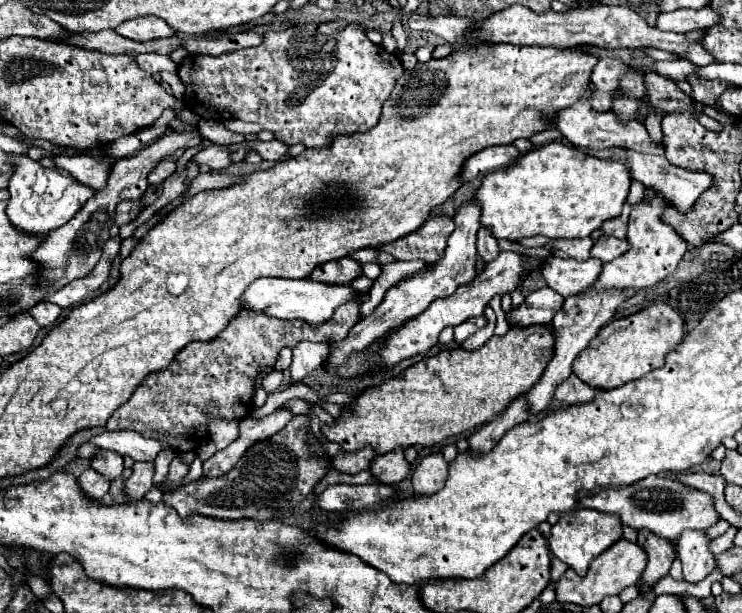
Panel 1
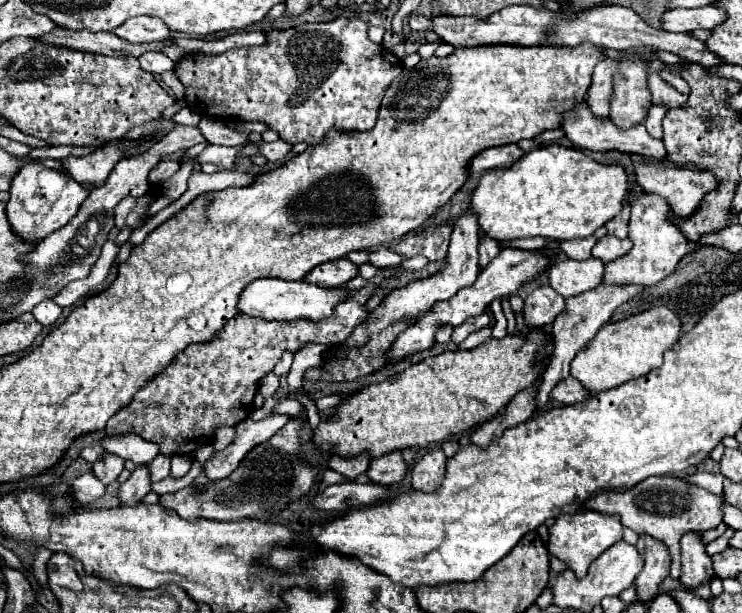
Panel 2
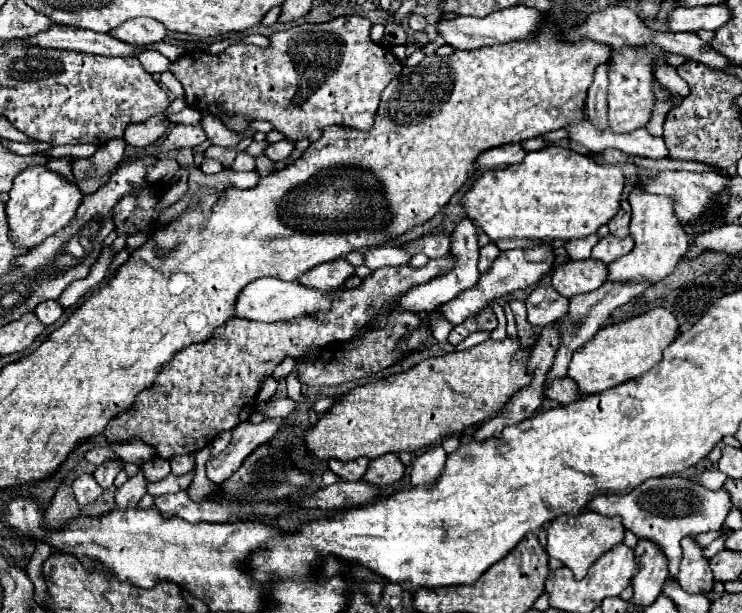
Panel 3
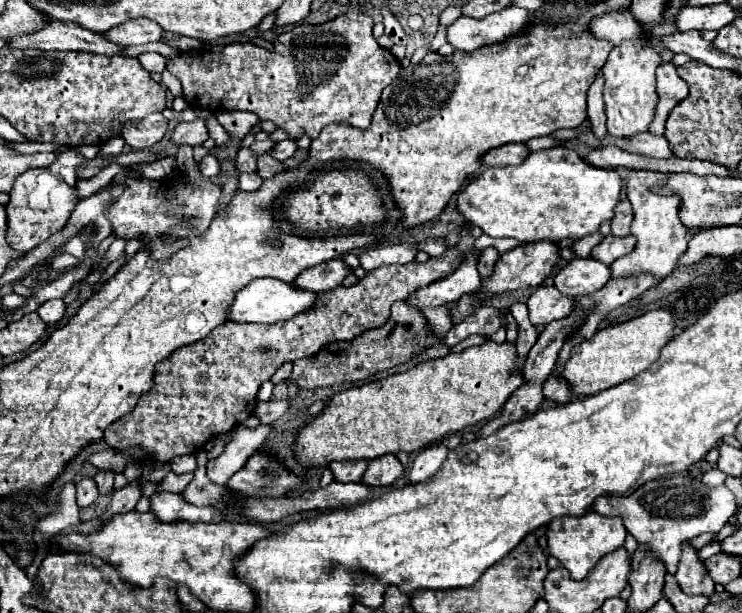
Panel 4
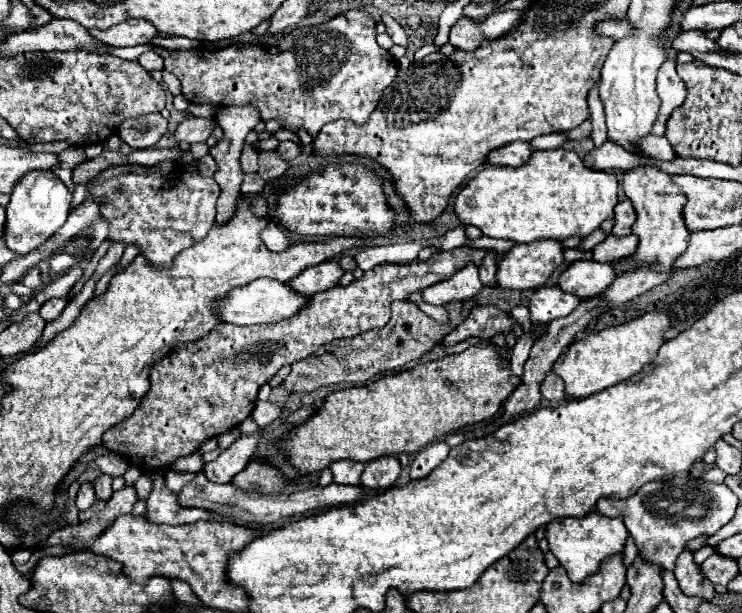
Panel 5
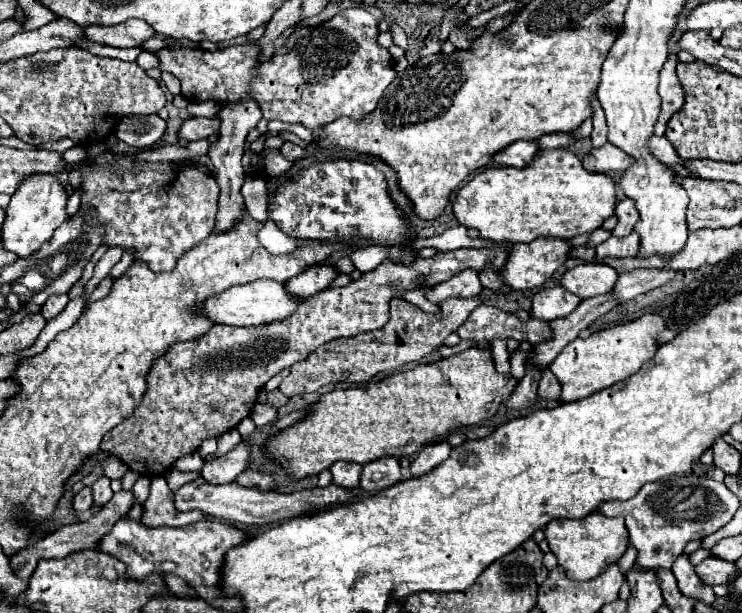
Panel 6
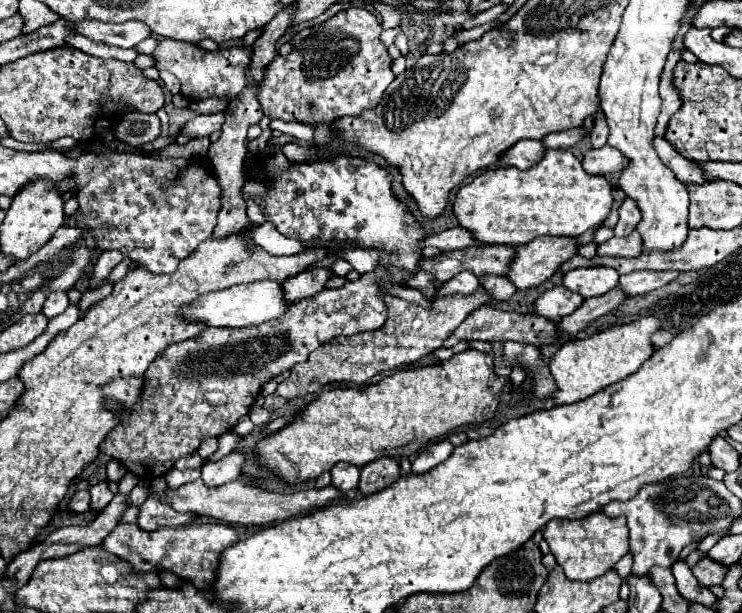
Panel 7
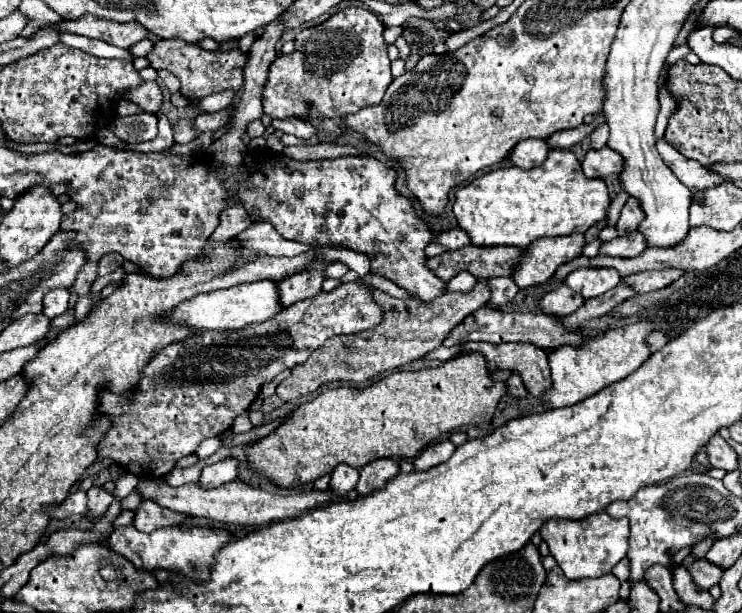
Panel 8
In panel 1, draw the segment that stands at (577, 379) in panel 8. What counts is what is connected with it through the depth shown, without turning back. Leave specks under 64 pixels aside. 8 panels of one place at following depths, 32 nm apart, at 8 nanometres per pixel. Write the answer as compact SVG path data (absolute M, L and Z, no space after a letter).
M652 304L646 310L640 310L640 312L632 314L632 316L608 322L598 332L598 336L578 354L578 358L572 364L572 374L578 374L580 380L584 380L586 384L590 384L594 388L602 388L602 390L618 388L618 386L622 386L622 384L626 384L630 380L636 380L636 378L648 374L654 368L660 368L664 364L666 352L674 350L680 344L680 340L684 338L684 334L686 334L684 332L684 320L668 304Z

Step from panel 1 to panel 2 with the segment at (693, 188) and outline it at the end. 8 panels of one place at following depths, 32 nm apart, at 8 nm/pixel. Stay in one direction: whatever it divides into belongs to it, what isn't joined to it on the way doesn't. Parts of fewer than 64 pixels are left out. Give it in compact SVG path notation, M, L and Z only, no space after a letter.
M632 154L630 158L636 166L636 182L642 186L642 190L664 196L670 202L670 206L678 218L690 218L700 208L700 202L704 200L704 196L720 186L720 180L708 170L698 172L698 170L686 170L686 168L654 168L654 166L650 168L650 166L642 164L646 160L644 156Z

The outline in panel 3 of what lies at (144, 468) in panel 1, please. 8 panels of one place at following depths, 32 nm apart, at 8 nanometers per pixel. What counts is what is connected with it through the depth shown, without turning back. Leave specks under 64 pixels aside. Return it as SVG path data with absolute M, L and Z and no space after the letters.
M138 472L134 478L130 478L124 486L120 486L116 490L114 496L114 510L126 510L126 508L134 508L140 498L146 494L146 478L142 472Z

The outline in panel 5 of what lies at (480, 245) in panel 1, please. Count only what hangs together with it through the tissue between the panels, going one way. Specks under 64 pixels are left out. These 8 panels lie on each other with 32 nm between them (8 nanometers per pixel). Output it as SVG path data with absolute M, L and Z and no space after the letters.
M490 250L485 256L481 266L478 268L479 277L484 286L498 286L496 282L496 264L494 264L494 258L490 256Z

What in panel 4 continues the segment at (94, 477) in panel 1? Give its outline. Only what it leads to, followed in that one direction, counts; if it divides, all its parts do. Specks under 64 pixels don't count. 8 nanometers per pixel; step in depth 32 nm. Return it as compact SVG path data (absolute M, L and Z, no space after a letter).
M82 478L76 484L76 498L78 498L80 508L86 508L86 506L94 504L94 500L98 498L98 488L96 488L92 478Z

